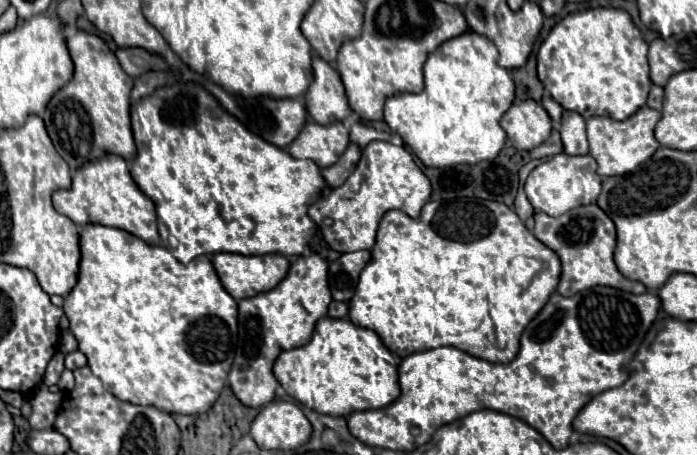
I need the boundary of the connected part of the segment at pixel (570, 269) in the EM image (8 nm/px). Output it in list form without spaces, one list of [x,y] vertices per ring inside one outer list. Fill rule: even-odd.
[[[597,204],[579,206],[557,218],[553,218],[545,212],[539,212],[539,214],[535,214],[533,234],[545,246],[549,246],[553,252],[557,252],[557,256],[561,258],[563,272],[561,272],[561,282],[559,282],[557,292],[563,296],[573,296],[575,292],[587,290],[591,286],[611,286],[611,288],[619,288],[619,290],[633,292],[633,294],[643,294],[647,290],[641,282],[627,280],[617,270],[617,266],[613,262],[615,224]]]

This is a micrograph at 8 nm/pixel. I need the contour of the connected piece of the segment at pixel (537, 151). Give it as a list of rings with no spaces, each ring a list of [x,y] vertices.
[[[557,130],[551,132],[551,136],[537,148],[533,148],[529,154],[533,160],[541,160],[541,158],[549,158],[549,156],[555,156],[555,154],[561,154],[563,152],[563,144],[561,144],[561,136]]]

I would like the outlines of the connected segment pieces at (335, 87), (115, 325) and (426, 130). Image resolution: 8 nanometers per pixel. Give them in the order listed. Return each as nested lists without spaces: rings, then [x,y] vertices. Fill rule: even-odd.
[[[319,56],[313,58],[313,84],[305,94],[305,106],[317,124],[341,122],[351,114],[339,72]]]
[[[87,224],[81,230],[81,264],[79,264],[79,282],[77,286],[65,296],[63,310],[71,322],[71,332],[75,334],[79,342],[79,350],[87,356],[89,368],[101,382],[105,384],[107,390],[115,390],[115,396],[119,400],[131,402],[131,404],[141,404],[141,406],[155,406],[159,410],[165,410],[169,414],[201,414],[207,412],[219,398],[225,378],[231,370],[233,358],[235,358],[235,348],[237,348],[237,302],[227,294],[227,290],[221,286],[219,276],[209,260],[209,256],[199,256],[189,264],[181,264],[177,258],[167,248],[161,246],[147,246],[143,240],[135,238],[129,232],[117,230],[117,228],[107,228],[99,224]]]
[[[475,32],[461,34],[441,44],[425,62],[425,90],[421,94],[395,94],[385,102],[385,122],[429,168],[449,168],[459,164],[477,164],[493,160],[505,146],[507,134],[499,126],[501,116],[511,108],[515,84],[511,74],[497,64],[497,48]]]

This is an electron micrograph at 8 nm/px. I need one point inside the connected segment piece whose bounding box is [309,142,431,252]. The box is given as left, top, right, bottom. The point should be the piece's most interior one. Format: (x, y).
(392, 179)

